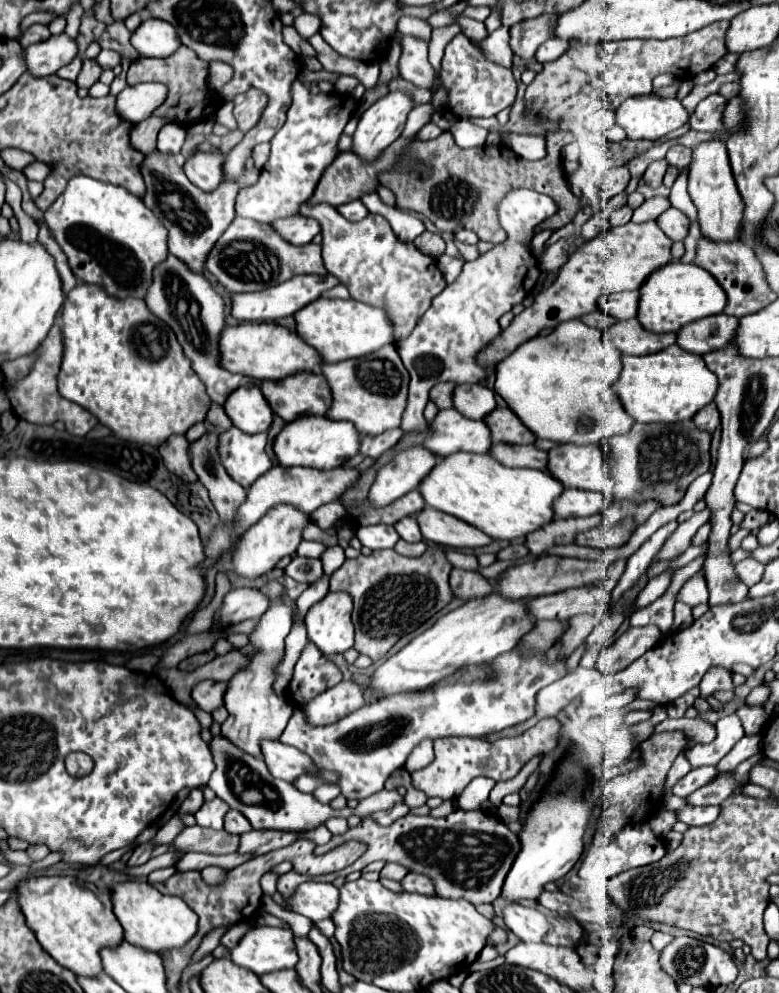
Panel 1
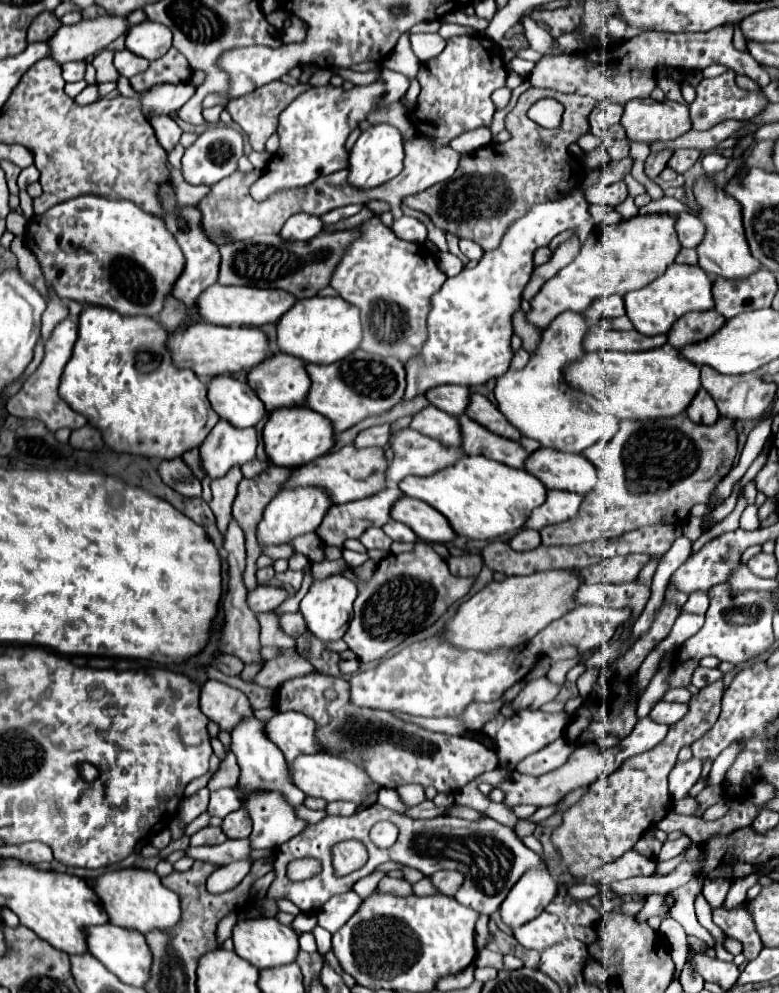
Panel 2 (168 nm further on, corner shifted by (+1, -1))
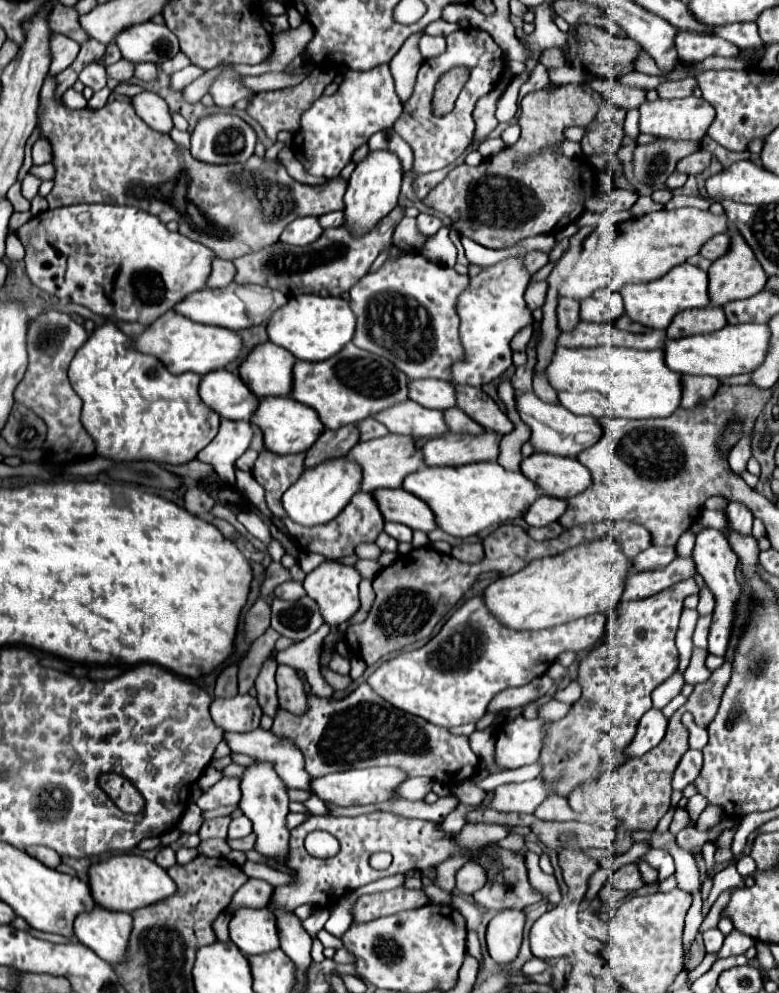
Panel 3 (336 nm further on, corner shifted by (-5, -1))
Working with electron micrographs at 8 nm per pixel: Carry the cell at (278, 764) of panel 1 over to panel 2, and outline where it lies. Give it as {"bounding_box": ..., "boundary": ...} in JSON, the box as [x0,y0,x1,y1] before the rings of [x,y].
{"bounding_box":[290,753,380,803],"boundary":[[[328,753],[318,755],[302,755],[294,763],[290,763],[290,777],[296,781],[296,787],[302,789],[310,797],[320,797],[324,801],[352,801],[362,803],[370,793],[380,791],[380,785],[374,783],[366,771],[356,767],[346,759],[338,759]]]}

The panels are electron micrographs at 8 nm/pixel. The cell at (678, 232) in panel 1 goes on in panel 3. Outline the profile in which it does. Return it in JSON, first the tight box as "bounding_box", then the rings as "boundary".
{"bounding_box":[700,233,730,261],"boundary":[[[718,233],[716,237],[710,237],[710,239],[702,245],[700,255],[706,257],[706,259],[710,259],[710,261],[714,261],[714,259],[718,259],[720,255],[726,253],[728,243],[730,243],[730,235],[728,235],[728,233]]]}

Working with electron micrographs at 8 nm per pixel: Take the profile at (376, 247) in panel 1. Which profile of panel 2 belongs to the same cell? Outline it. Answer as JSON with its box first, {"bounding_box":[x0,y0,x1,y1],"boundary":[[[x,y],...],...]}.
{"bounding_box":[330,217,446,365],"boundary":[[[374,217],[362,225],[362,237],[346,249],[330,285],[344,301],[360,309],[360,349],[382,357],[396,357],[406,365],[422,351],[428,333],[426,319],[432,295],[444,285],[444,281],[446,275],[440,271],[436,255],[424,245],[398,239],[392,229],[382,225],[380,217]]]}

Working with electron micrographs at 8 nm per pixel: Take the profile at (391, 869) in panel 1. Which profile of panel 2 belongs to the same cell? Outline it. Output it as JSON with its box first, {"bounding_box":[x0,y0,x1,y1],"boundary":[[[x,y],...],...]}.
{"bounding_box":[380,877,414,897],"boundary":[[[384,877],[380,881],[380,891],[382,893],[390,893],[390,895],[396,895],[396,897],[408,897],[408,895],[414,895],[412,891],[412,885],[408,881],[402,881],[402,879],[394,879],[394,877]]]}

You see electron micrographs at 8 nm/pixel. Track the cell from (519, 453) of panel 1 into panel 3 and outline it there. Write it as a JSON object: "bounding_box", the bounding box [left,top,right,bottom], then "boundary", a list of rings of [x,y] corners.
{"bounding_box":[444,407,486,435],"boundary":[[[452,407],[452,409],[446,409],[444,411],[444,417],[446,417],[446,425],[450,427],[452,433],[468,433],[468,435],[482,435],[486,433],[486,429],[482,425],[478,425],[476,421],[472,421],[462,409],[458,407]]]}

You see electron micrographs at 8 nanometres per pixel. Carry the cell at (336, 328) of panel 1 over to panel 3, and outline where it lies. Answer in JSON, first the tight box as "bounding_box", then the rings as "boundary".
{"bounding_box":[268,295,356,361],"boundary":[[[300,295],[292,297],[288,305],[280,307],[268,321],[268,337],[272,343],[288,349],[296,359],[302,361],[324,361],[344,349],[352,341],[356,329],[356,315],[350,305],[340,297],[318,297]]]}

